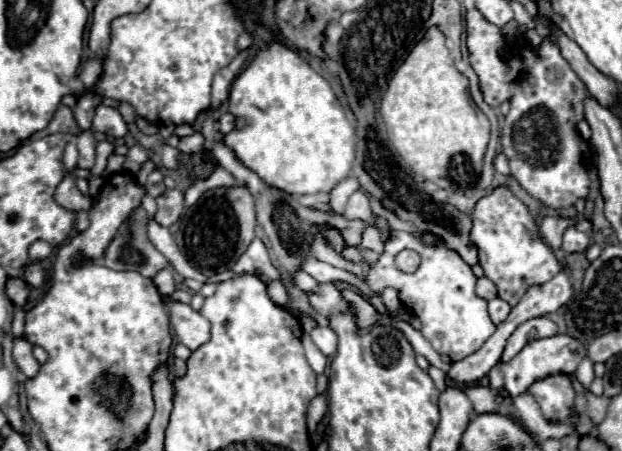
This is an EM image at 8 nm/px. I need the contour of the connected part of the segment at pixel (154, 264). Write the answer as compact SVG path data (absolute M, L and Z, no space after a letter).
M143 207L133 209L127 221L119 227L111 239L101 265L115 271L137 271L145 277L155 277L159 269L167 265L167 259L155 249L147 237L149 215Z

